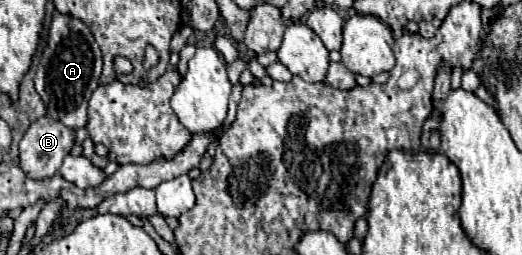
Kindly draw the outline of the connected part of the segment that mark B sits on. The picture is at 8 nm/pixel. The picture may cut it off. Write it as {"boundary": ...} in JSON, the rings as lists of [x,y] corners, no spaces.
{"boundary":[[[50,116],[32,122],[20,142],[20,164],[24,172],[34,180],[54,176],[62,160],[70,154],[74,138],[74,128],[64,126],[60,120],[50,120]]]}

